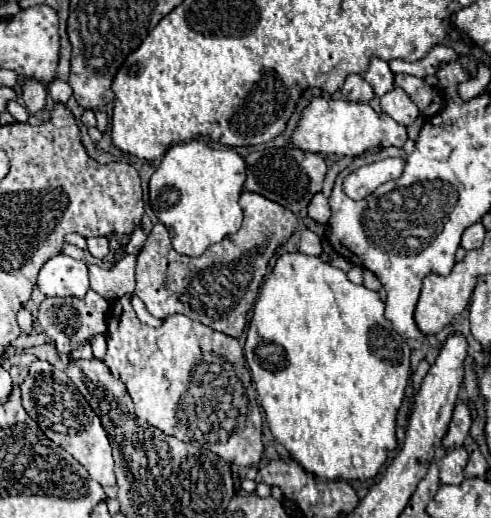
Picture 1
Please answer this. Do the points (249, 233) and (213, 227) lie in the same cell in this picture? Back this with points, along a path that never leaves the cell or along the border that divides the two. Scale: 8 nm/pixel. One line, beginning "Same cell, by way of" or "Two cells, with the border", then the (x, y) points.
Two cells, with the border (205, 257), (205, 251), (211, 245), (219, 243), (226, 236), (231, 236), (241, 228), (244, 213), (239, 201), (244, 190)

